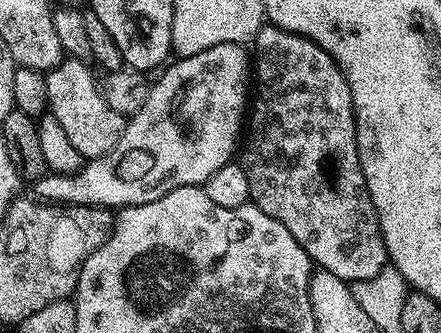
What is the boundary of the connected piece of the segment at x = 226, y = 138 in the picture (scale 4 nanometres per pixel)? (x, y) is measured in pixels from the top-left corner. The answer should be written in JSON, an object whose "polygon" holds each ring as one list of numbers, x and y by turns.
{"polygon":[[227,43,214,45,214,49,202,49,202,53,194,53,194,57,169,62,159,72,160,80,149,86,146,105,125,122,118,145,100,159,87,160,71,175,45,175,35,184,40,194,37,196,52,205,119,209,154,201,179,187,201,186,211,175,218,173,222,165,233,162,235,155,232,154,238,151,242,124,246,119,244,82,250,79,250,55,244,51,247,50,239,43]]}

